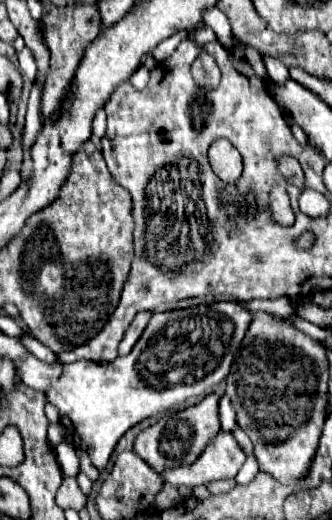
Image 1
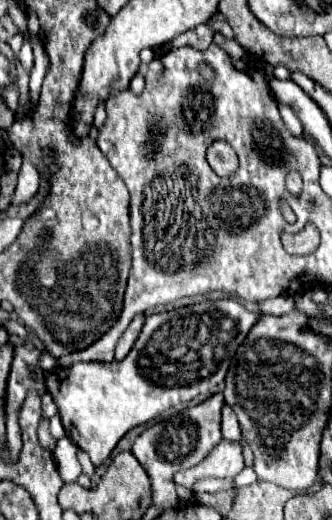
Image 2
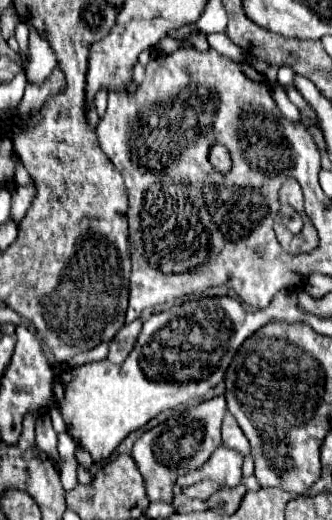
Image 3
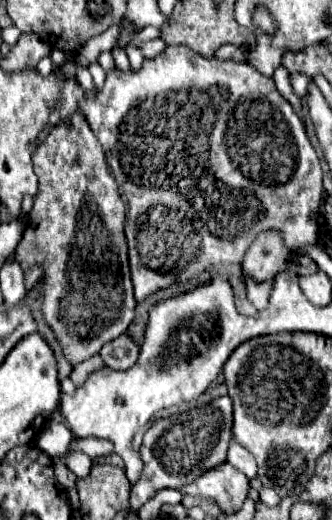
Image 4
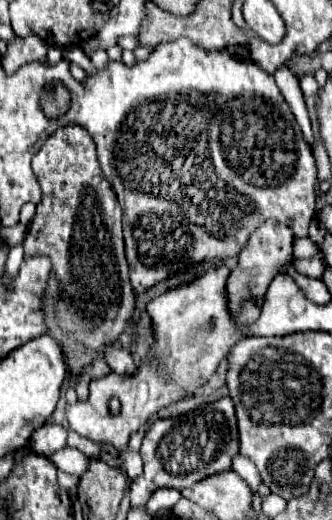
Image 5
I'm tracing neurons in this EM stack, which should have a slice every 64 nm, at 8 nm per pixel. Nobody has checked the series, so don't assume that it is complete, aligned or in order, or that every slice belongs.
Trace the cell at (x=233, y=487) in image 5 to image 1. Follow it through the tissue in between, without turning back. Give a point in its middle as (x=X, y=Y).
(x=222, y=458)

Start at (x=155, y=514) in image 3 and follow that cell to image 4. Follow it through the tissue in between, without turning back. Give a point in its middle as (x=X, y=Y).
(x=178, y=512)

